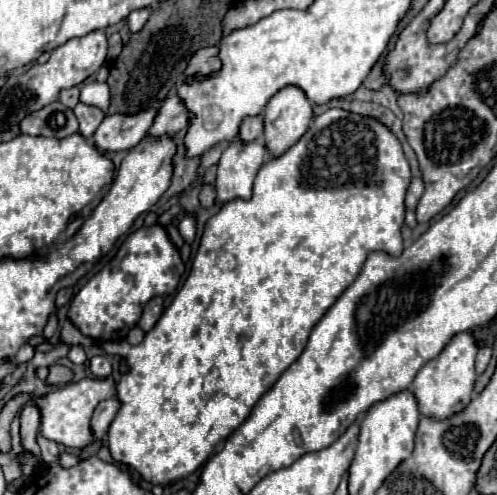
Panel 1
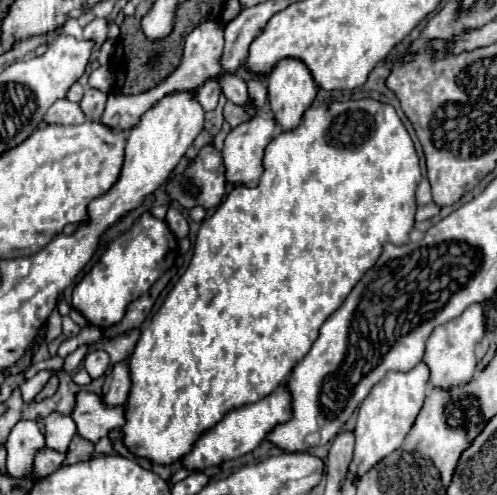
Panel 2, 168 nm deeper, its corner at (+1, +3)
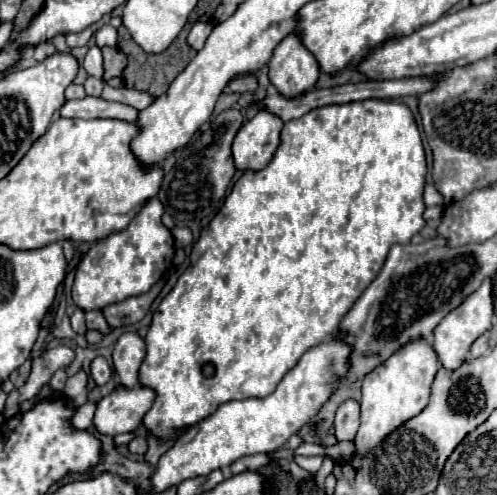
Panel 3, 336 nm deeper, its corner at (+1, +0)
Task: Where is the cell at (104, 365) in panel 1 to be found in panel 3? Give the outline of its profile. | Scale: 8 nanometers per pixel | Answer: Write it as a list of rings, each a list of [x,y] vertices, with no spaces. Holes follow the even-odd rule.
[[[97,357],[91,363],[91,377],[95,379],[97,385],[105,385],[111,379],[111,367],[109,367],[109,363],[103,357]]]

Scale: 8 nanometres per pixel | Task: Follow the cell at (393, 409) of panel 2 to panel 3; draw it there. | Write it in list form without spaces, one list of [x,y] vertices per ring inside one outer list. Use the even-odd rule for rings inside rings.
[[[419,337],[405,343],[387,361],[365,375],[361,397],[361,427],[355,437],[357,453],[365,455],[371,447],[381,445],[381,441],[393,429],[397,429],[397,425],[401,425],[401,421],[407,421],[409,417],[415,417],[417,413],[421,413],[421,409],[425,409],[431,393],[431,383],[437,373],[437,363],[439,359],[433,345],[427,339]]]

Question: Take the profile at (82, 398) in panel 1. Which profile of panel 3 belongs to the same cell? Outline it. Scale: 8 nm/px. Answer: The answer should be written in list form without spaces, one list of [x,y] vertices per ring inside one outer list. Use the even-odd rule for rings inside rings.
[[[115,387],[107,397],[97,403],[95,427],[105,435],[119,435],[135,431],[143,415],[151,409],[155,391],[149,387]]]

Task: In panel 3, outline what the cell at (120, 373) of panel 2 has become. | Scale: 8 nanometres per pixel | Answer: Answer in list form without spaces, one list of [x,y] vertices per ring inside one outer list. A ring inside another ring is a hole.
[[[129,331],[119,337],[113,349],[113,365],[119,375],[119,383],[125,387],[139,385],[139,367],[145,359],[145,341],[139,333]]]

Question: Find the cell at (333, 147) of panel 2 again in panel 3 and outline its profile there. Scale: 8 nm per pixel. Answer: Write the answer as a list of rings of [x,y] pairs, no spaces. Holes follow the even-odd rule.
[[[365,99],[343,105],[325,105],[305,113],[299,119],[291,119],[285,123],[281,131],[281,145],[275,151],[271,163],[261,171],[245,171],[231,193],[227,195],[219,213],[211,219],[211,223],[201,231],[199,241],[193,245],[191,263],[185,273],[177,279],[177,285],[167,293],[167,297],[159,303],[153,313],[153,321],[149,333],[145,337],[147,357],[139,371],[139,381],[145,387],[155,389],[157,397],[153,407],[147,411],[143,423],[145,427],[159,439],[165,439],[185,427],[195,425],[197,421],[215,413],[215,409],[225,401],[247,399],[247,397],[265,397],[275,391],[283,375],[297,365],[301,355],[313,345],[321,343],[327,335],[339,329],[341,319],[353,307],[353,303],[361,297],[361,293],[369,287],[369,283],[377,277],[379,269],[385,263],[389,247],[399,243],[407,245],[415,233],[419,233],[425,225],[423,211],[423,189],[425,189],[425,151],[423,141],[415,123],[411,109],[401,101],[383,101],[383,99]]]

